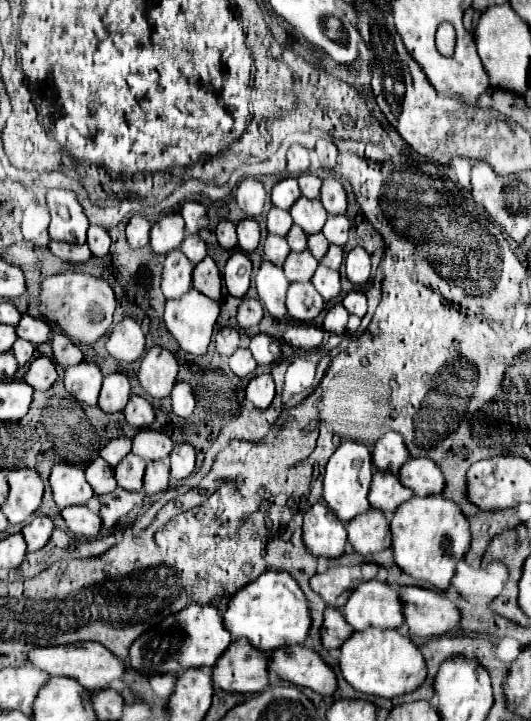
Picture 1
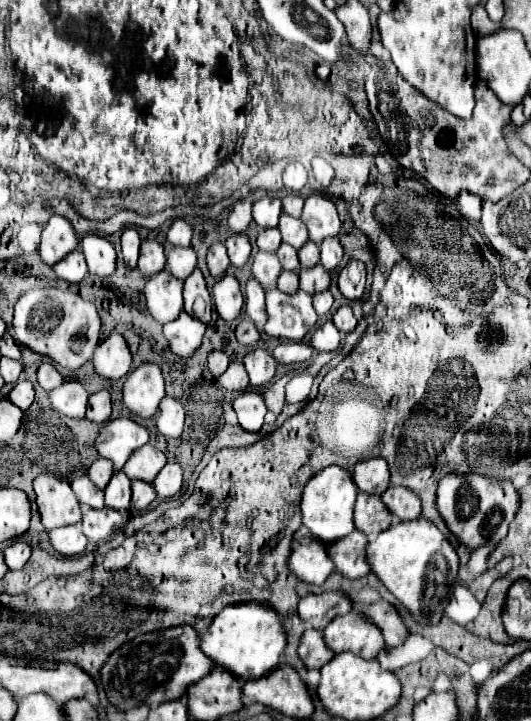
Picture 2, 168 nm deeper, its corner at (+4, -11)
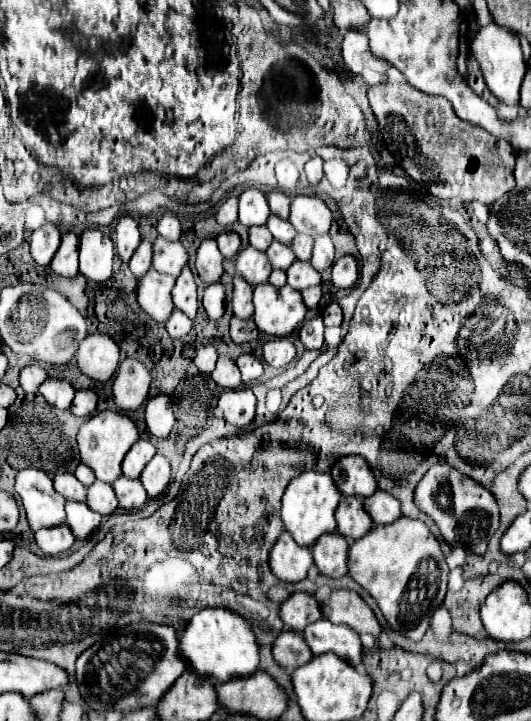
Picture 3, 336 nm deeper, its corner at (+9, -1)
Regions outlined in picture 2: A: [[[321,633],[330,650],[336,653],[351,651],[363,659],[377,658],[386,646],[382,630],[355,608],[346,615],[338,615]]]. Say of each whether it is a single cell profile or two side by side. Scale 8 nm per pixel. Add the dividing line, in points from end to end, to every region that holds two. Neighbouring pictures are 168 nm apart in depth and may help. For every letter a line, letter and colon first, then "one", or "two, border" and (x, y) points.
A: one

